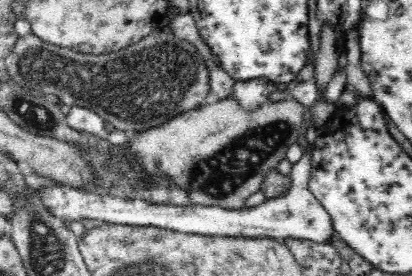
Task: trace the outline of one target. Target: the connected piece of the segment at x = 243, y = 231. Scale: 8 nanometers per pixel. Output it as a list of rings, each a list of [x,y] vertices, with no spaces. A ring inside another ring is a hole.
[[[313,146],[303,149],[301,159],[292,164],[292,171],[288,174],[290,186],[285,196],[266,199],[256,206],[246,206],[237,210],[227,210],[219,206],[152,204],[137,195],[127,198],[101,193],[95,190],[77,190],[69,185],[58,183],[57,186],[45,186],[38,192],[45,207],[56,217],[81,220],[93,218],[97,222],[131,225],[156,226],[157,228],[174,230],[185,234],[200,234],[201,236],[219,236],[221,238],[259,238],[267,237],[278,240],[299,239],[325,243],[335,233],[331,217],[324,206],[311,193],[309,180],[311,178],[311,162],[313,162]]]

